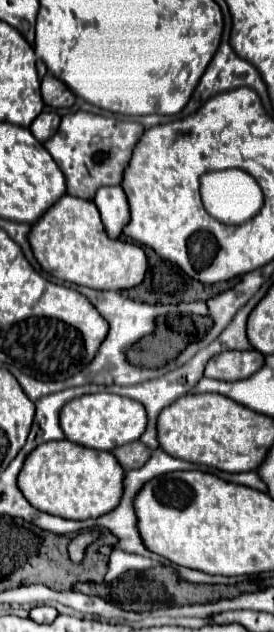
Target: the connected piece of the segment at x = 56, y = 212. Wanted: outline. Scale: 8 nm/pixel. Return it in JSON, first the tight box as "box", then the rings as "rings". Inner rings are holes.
{"box":[31,194,147,290],"rings":[[[65,194],[49,208],[39,224],[31,228],[31,246],[45,272],[59,280],[89,286],[95,290],[127,290],[145,280],[147,256],[133,242],[111,240],[93,202]]]}

